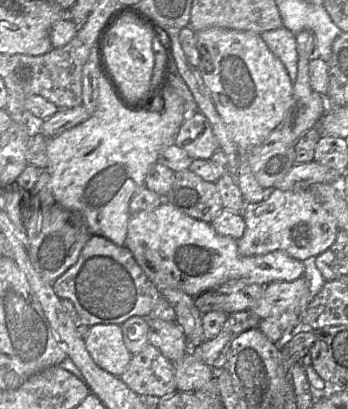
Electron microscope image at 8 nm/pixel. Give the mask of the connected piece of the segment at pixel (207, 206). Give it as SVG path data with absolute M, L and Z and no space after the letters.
M190 168L175 172L172 188L164 200L185 214L208 223L224 208L216 182L205 181Z

